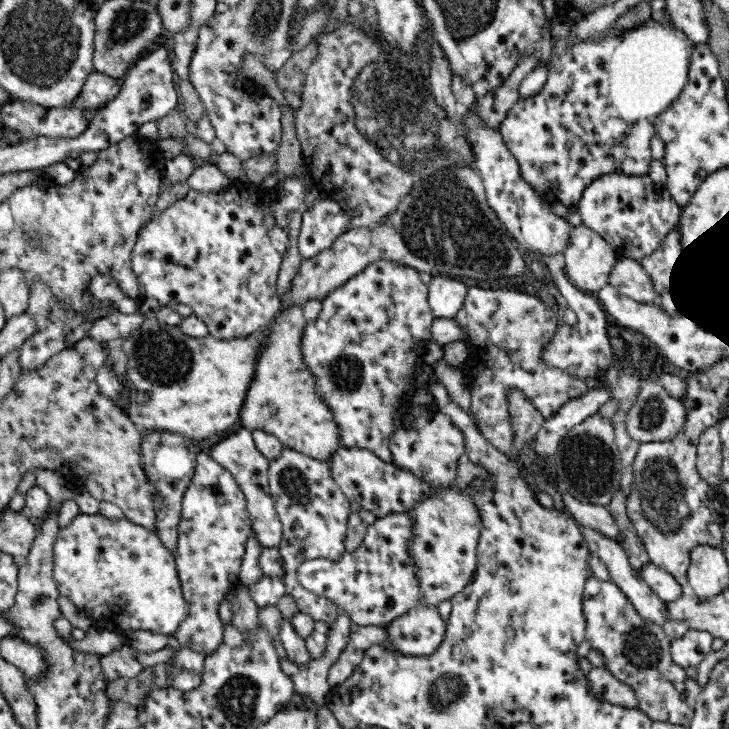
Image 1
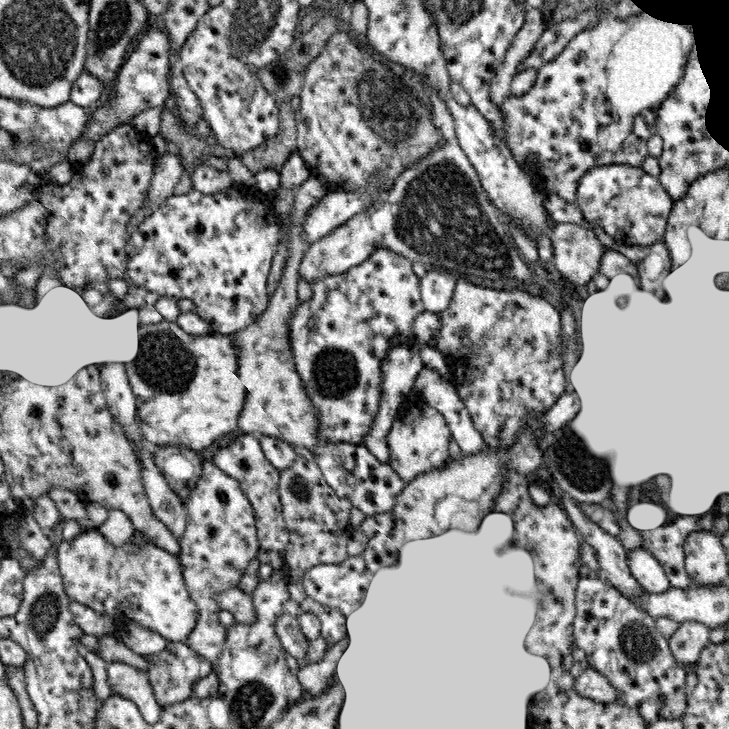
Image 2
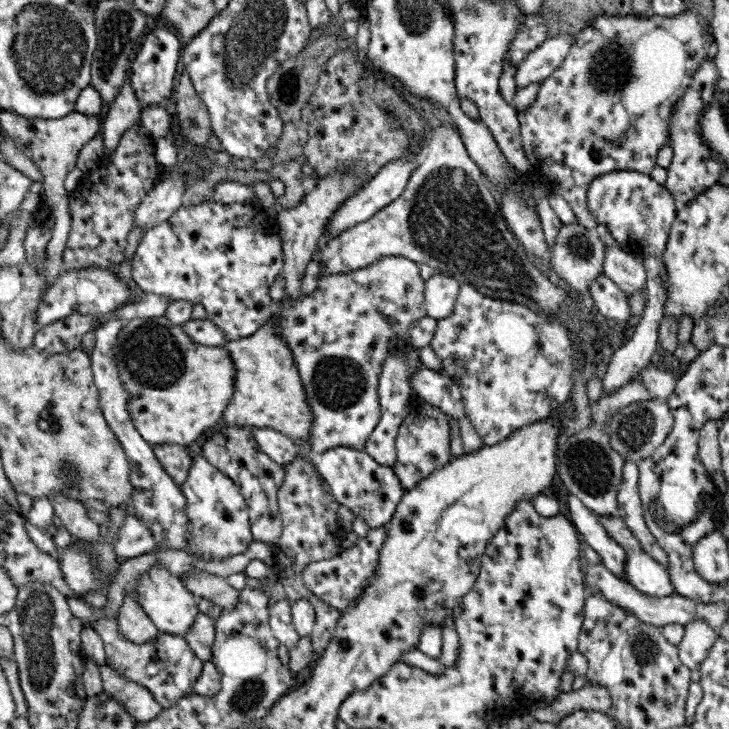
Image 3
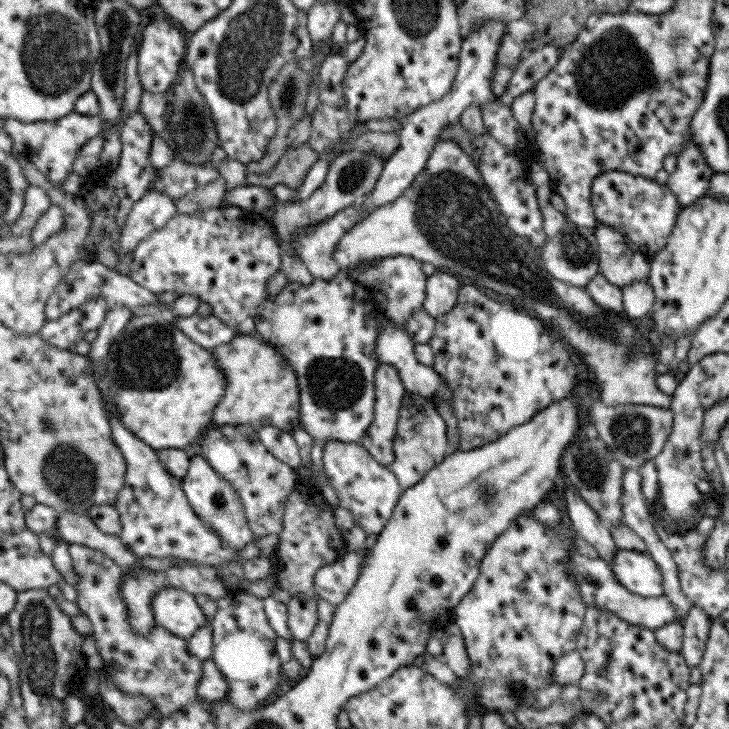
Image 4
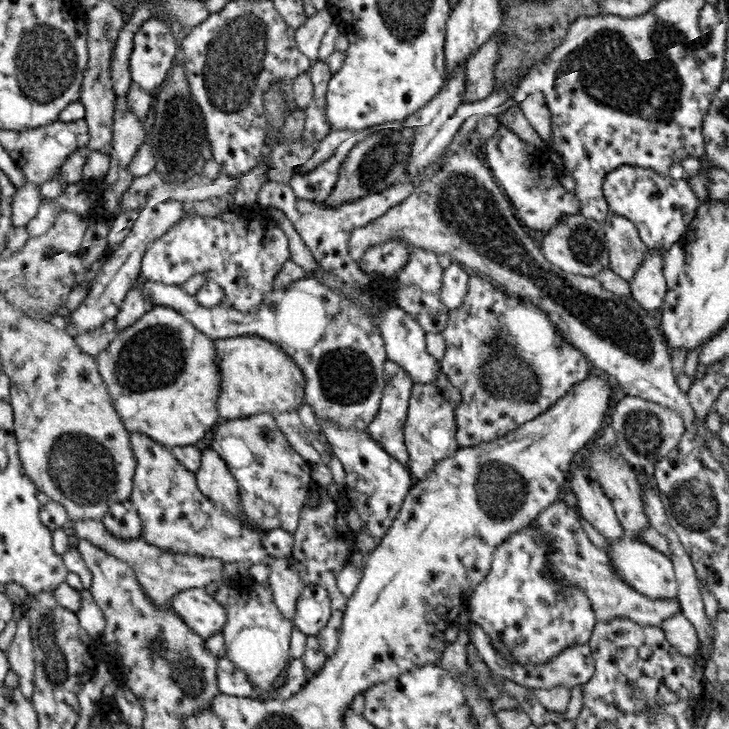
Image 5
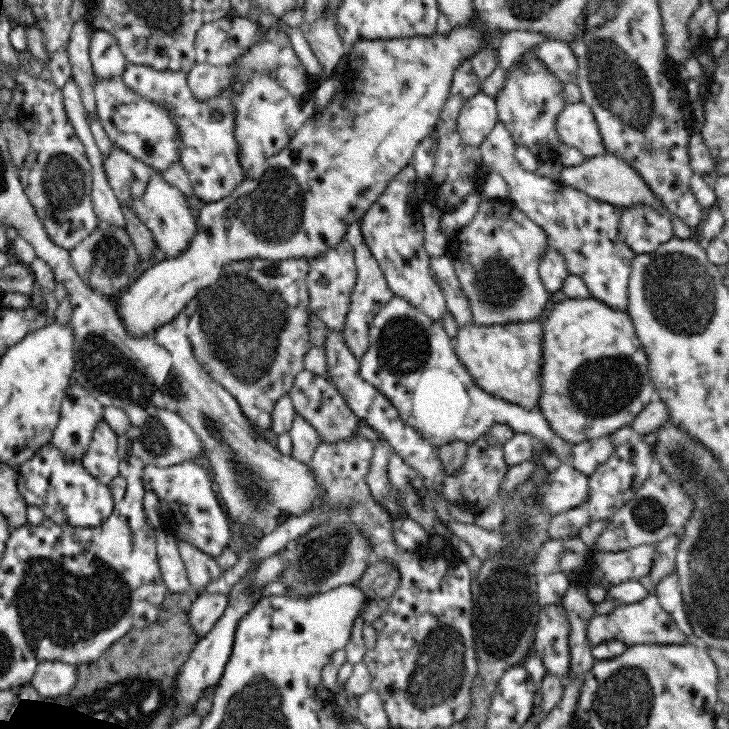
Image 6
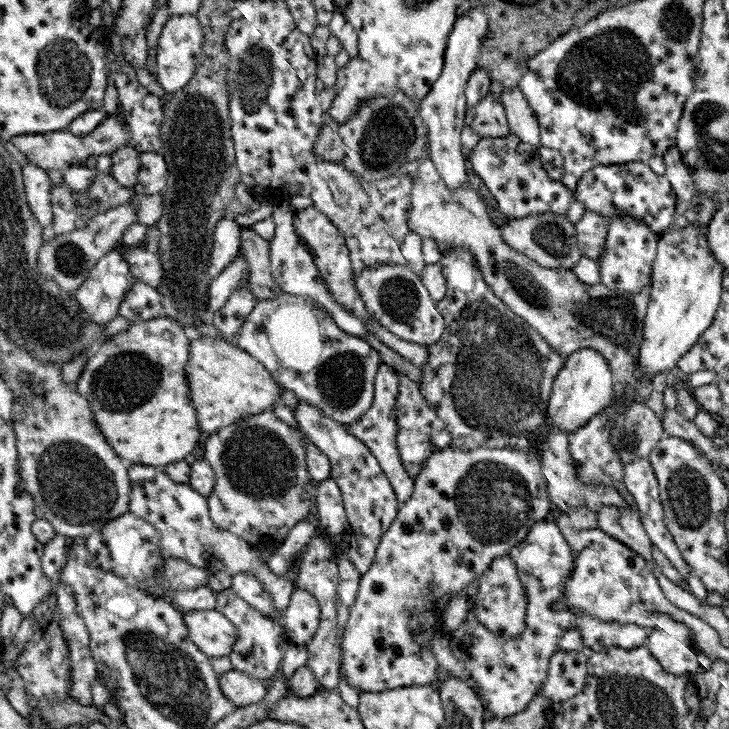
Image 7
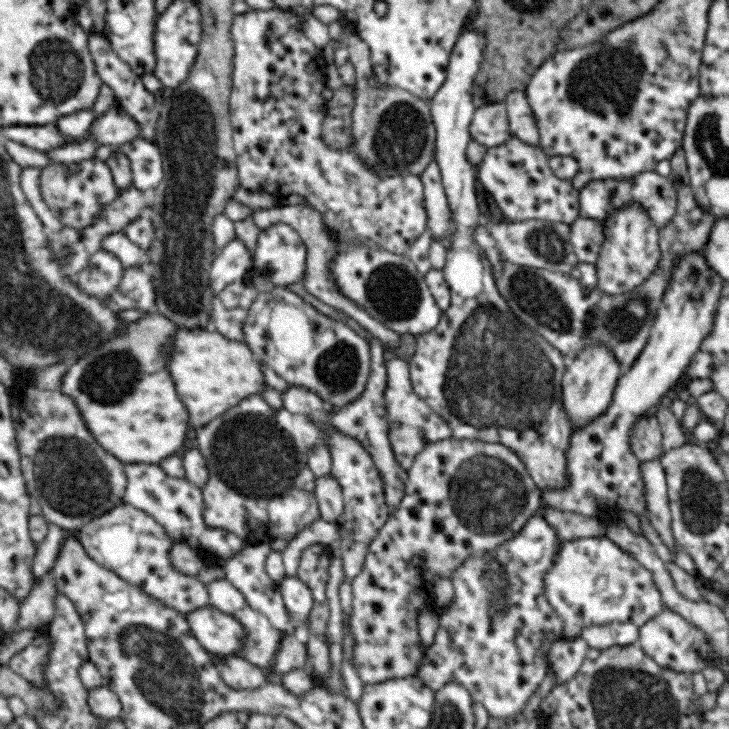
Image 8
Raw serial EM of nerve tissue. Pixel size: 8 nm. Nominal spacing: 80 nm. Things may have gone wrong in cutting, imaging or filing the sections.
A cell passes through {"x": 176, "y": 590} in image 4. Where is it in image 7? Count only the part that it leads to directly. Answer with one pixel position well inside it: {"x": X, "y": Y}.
{"x": 214, "y": 633}

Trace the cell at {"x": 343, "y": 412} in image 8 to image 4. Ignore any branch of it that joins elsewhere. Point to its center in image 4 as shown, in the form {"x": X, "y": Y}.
{"x": 379, "y": 441}

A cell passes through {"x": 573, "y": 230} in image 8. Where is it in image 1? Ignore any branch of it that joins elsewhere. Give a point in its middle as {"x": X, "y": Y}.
{"x": 628, "y": 278}

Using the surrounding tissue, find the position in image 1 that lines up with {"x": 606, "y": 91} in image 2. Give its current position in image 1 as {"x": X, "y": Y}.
{"x": 612, "y": 97}

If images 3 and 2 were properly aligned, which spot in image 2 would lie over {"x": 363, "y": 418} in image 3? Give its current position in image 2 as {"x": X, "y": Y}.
{"x": 357, "y": 412}

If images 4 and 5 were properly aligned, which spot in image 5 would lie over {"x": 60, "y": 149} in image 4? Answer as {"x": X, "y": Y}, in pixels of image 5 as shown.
{"x": 47, "y": 154}

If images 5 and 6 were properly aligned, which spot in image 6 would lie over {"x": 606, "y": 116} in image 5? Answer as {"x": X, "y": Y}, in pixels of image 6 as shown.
{"x": 106, "y": 557}

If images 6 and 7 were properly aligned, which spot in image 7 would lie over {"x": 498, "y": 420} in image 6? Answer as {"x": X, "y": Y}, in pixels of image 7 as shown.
{"x": 234, "y": 327}

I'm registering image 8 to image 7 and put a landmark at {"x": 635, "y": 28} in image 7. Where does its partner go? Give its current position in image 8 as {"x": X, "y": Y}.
{"x": 641, "y": 35}

